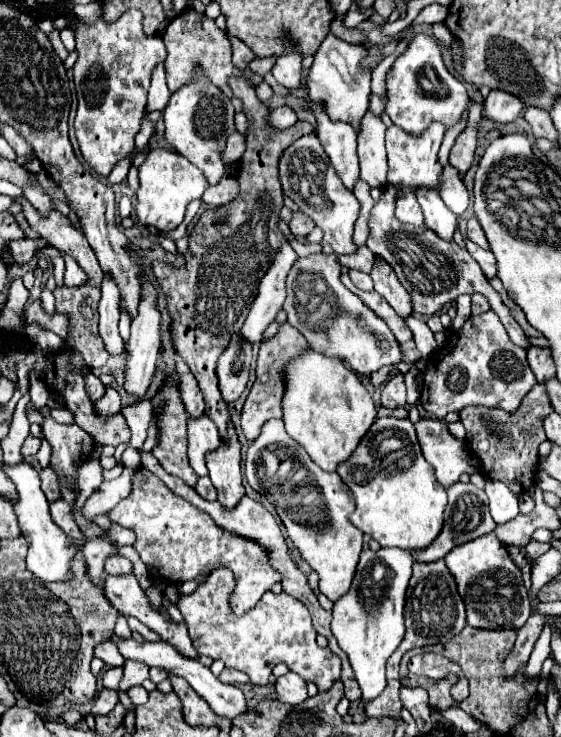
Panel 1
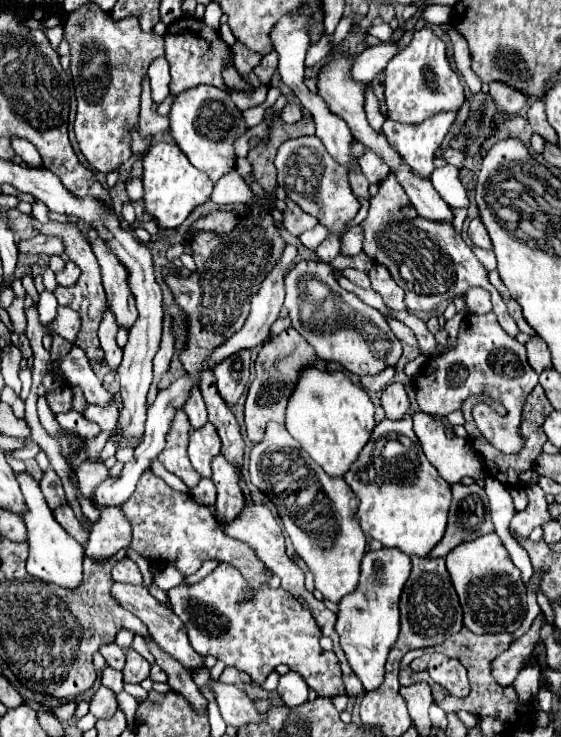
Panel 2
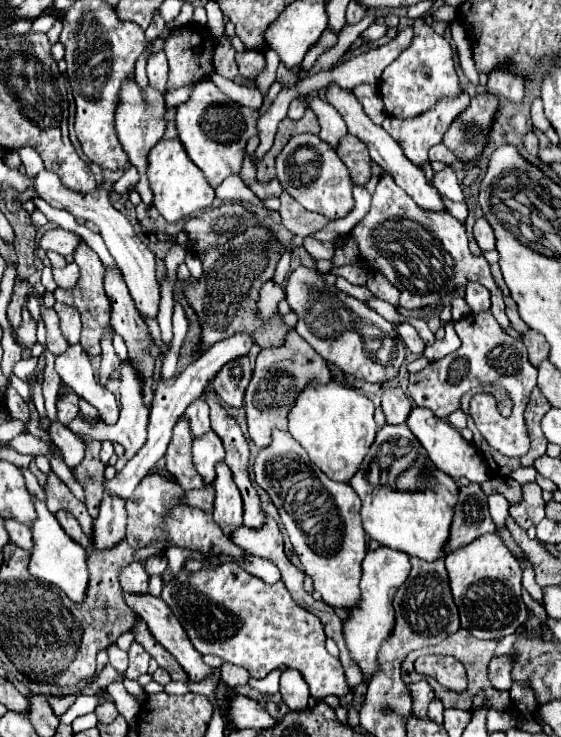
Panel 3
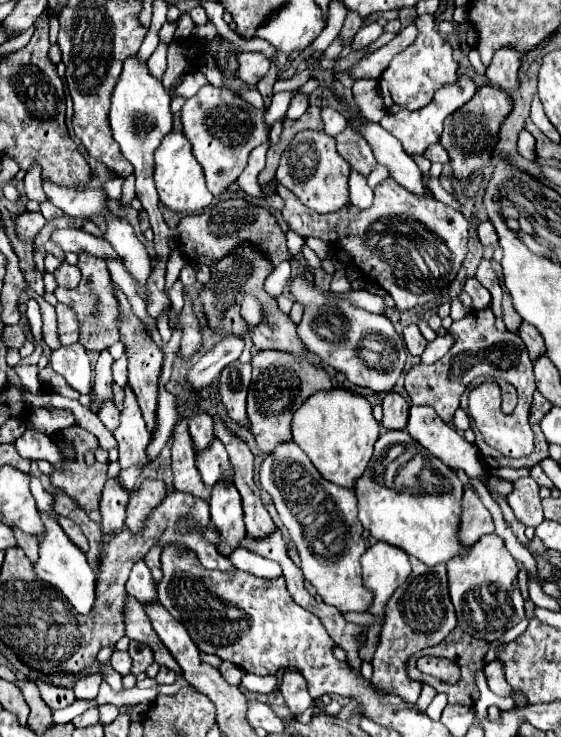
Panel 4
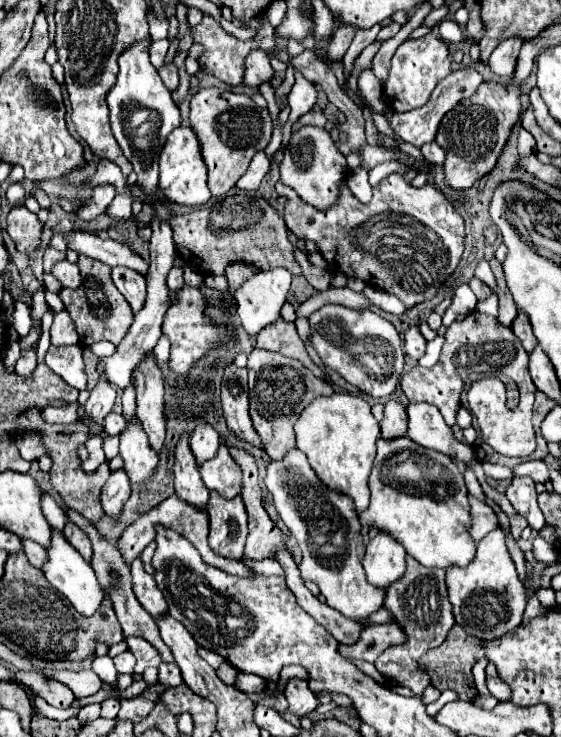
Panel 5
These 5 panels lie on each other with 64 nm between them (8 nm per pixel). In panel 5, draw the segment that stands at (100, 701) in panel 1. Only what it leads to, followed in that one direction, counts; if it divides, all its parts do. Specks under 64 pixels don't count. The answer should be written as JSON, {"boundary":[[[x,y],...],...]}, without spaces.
{"boundary":[[[110,698],[110,700],[102,702],[102,718],[116,718],[118,710],[120,710],[120,702],[118,700]]]}

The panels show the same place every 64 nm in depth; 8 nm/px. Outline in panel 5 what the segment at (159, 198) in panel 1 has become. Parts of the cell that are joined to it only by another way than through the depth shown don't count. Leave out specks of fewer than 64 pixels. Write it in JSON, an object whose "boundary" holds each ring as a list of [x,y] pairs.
{"boundary":[[[178,126],[166,140],[164,152],[160,154],[160,188],[166,198],[174,204],[188,204],[188,206],[202,206],[210,200],[210,190],[206,184],[208,168],[202,158],[200,140],[192,126]]]}

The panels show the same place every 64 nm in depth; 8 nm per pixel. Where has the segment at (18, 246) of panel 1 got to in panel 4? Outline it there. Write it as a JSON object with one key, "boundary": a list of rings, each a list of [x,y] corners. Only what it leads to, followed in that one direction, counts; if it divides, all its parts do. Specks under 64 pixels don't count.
{"boundary":[[[70,228],[70,230],[54,230],[52,238],[64,252],[88,252],[96,258],[104,258],[104,260],[118,260],[122,262],[122,258],[116,254],[116,250],[106,242],[106,240],[100,240],[84,230],[76,230],[76,228]]]}

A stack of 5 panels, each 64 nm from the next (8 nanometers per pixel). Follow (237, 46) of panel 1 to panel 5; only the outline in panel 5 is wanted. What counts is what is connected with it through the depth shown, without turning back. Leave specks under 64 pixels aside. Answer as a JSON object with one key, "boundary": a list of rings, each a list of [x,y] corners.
{"boundary":[[[252,52],[252,56],[248,56],[244,86],[258,90],[260,84],[270,82],[272,78],[274,78],[274,70],[270,66],[270,58],[264,56],[264,52]]]}

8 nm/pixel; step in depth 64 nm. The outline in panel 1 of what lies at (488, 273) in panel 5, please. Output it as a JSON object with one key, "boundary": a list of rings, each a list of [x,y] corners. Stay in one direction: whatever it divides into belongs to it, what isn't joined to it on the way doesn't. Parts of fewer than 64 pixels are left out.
{"boundary":[[[386,184],[382,188],[382,196],[374,204],[374,208],[370,212],[370,218],[368,218],[370,234],[368,234],[366,246],[370,248],[372,254],[380,256],[382,260],[386,260],[394,268],[398,280],[404,284],[404,288],[408,288],[408,294],[412,296],[414,312],[424,314],[424,316],[436,314],[444,304],[454,302],[460,294],[480,292],[488,298],[492,310],[498,314],[500,322],[504,324],[510,340],[514,344],[520,344],[522,348],[530,348],[530,342],[526,340],[526,334],[516,324],[510,310],[504,306],[504,302],[500,300],[500,294],[490,286],[482,268],[470,256],[470,252],[466,248],[460,248],[454,240],[440,238],[434,230],[430,230],[426,226],[422,228],[422,226],[400,224],[400,220],[396,220],[396,216],[394,216],[398,196],[400,196],[400,186]]]}

